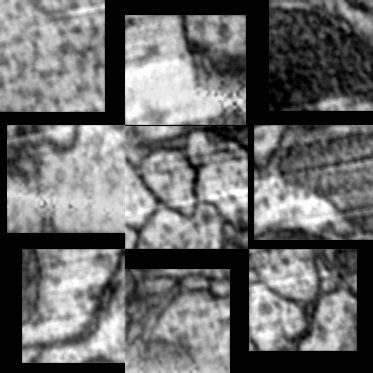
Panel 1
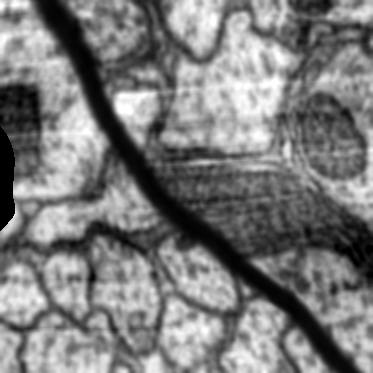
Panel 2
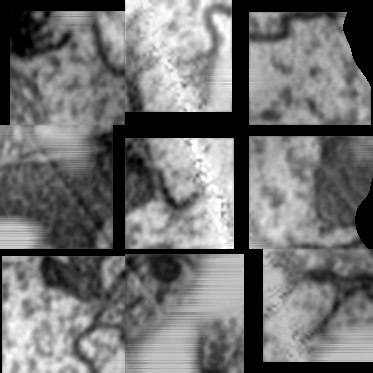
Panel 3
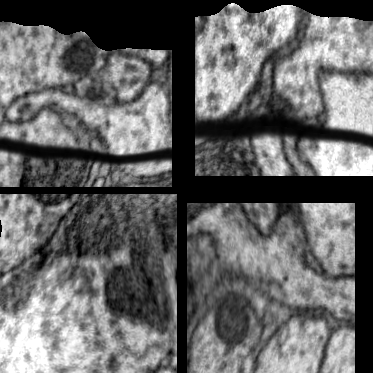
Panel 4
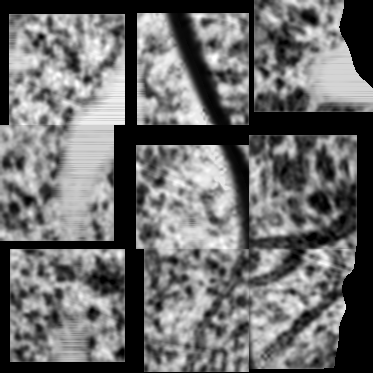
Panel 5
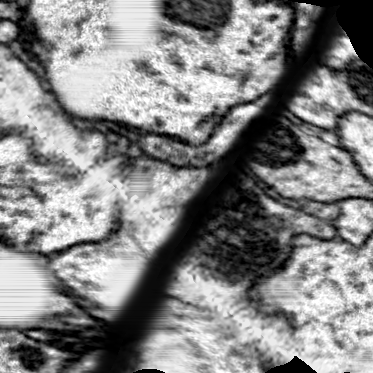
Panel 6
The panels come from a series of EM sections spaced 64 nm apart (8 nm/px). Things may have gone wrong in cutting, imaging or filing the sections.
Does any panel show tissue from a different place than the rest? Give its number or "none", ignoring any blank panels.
5

